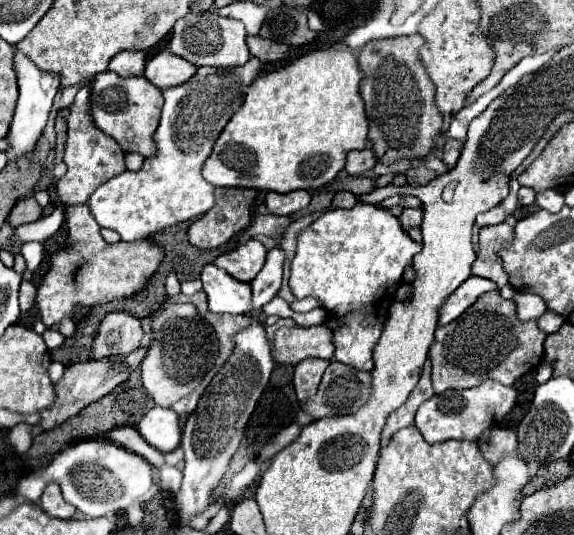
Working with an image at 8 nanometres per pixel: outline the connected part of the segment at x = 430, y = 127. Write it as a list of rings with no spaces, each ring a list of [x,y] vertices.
[[[420,34],[386,38],[368,42],[358,56],[364,74],[360,82],[360,96],[364,100],[370,132],[368,140],[378,162],[394,164],[398,160],[426,158],[436,148],[436,138],[442,130],[442,114],[436,106],[436,90],[420,60],[424,38]]]

